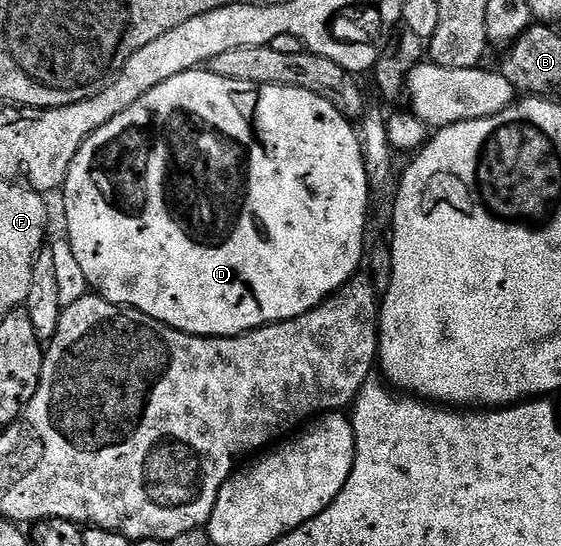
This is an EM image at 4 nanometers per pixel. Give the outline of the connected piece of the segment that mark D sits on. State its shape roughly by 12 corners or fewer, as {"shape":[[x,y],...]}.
{"shape":[[208,69],[66,175],[87,284],[244,335],[359,274],[372,184],[308,89]]}

